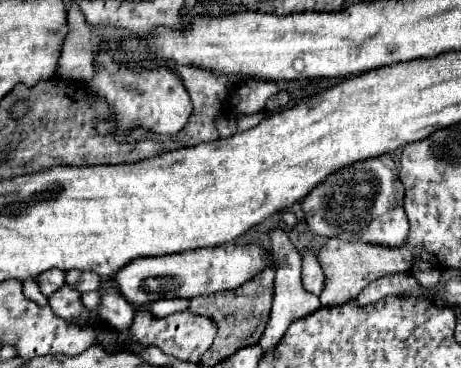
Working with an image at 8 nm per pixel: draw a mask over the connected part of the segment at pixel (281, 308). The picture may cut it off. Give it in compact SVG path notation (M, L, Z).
M275 228L275 230L271 230L269 238L271 238L273 250L277 250L277 254L281 254L281 258L285 258L285 262L281 262L281 266L277 266L277 270L275 270L275 296L273 296L271 318L269 318L267 328L265 328L265 332L263 332L261 340L259 340L259 344L261 344L261 348L263 348L265 352L271 350L271 348L275 348L275 344L281 342L283 334L287 332L287 328L289 328L295 320L299 320L299 318L303 318L303 316L309 316L309 314L313 314L315 310L321 308L319 298L313 296L313 294L309 294L309 292L303 288L303 284L301 284L301 254L299 254L299 250L291 244L289 236L287 236L283 230Z

